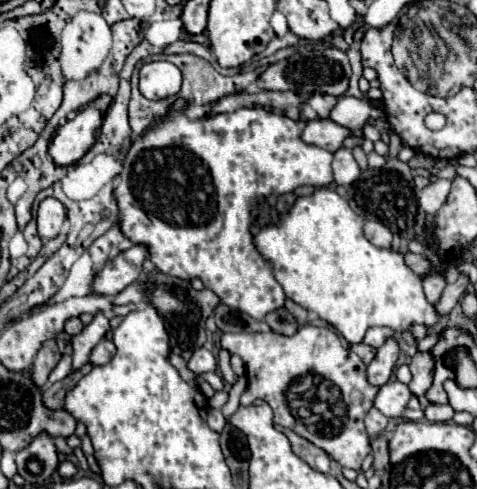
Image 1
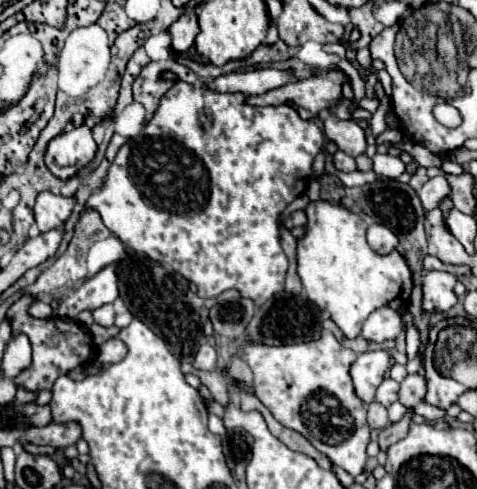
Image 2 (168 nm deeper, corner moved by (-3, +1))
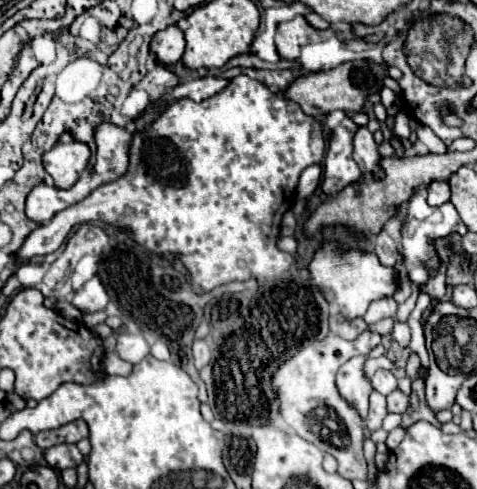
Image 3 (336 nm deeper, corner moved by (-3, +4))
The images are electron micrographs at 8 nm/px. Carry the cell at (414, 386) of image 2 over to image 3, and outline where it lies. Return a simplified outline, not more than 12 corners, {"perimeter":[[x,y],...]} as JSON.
{"perimeter":[[395,390],[387,396],[389,412],[403,414],[409,396]]}

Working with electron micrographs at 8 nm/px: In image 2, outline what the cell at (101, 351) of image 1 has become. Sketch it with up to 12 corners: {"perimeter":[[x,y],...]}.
{"perimeter":[[109,339],[97,349],[99,363],[119,363],[127,345]]}

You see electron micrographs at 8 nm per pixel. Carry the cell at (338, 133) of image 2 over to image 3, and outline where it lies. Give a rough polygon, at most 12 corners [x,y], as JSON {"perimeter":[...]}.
{"perimeter":[[367,126],[353,136],[361,172],[381,174],[377,144]]}

